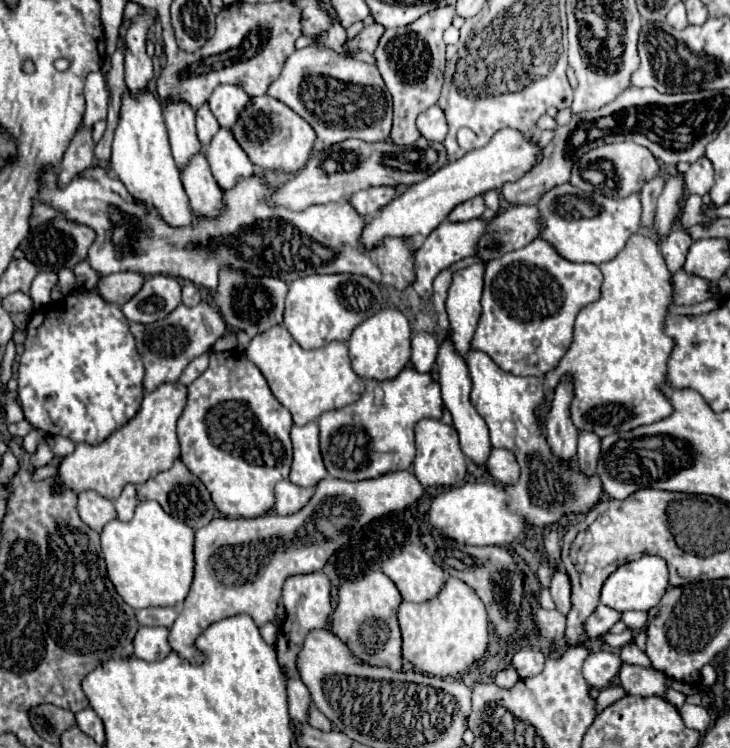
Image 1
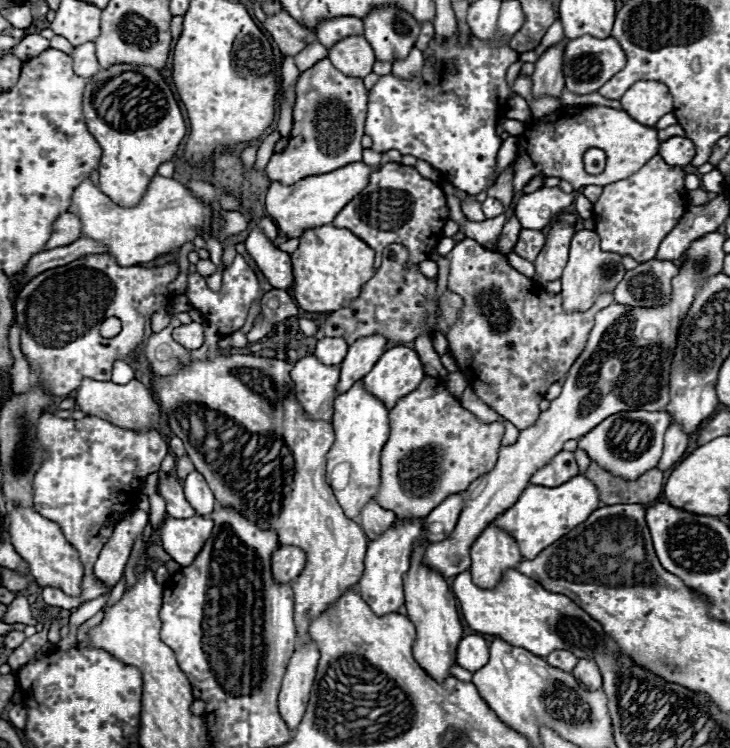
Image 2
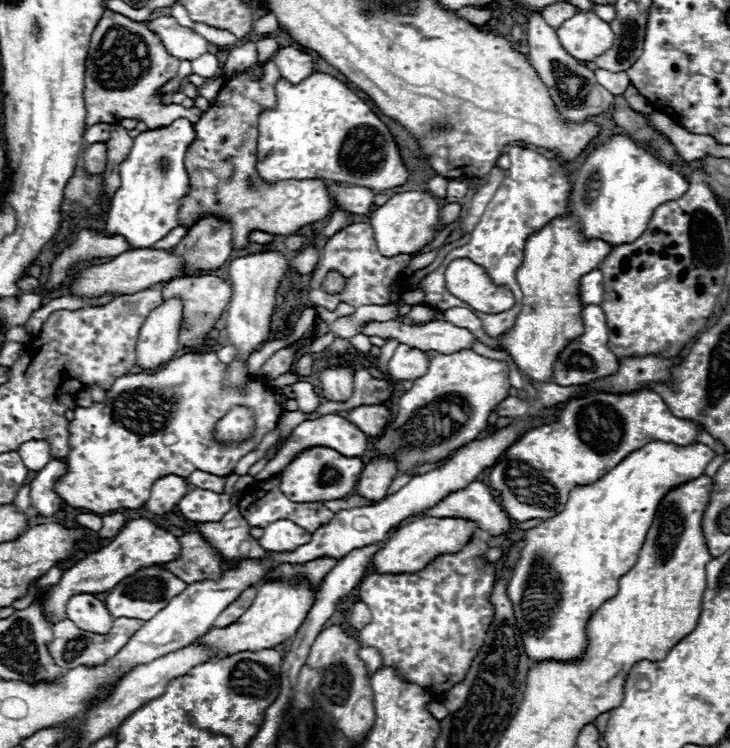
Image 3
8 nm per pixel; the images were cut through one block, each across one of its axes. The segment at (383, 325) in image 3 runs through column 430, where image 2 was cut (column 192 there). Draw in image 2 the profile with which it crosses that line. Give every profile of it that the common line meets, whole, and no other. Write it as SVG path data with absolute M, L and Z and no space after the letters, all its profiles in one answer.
M190 322L172 330L172 338L186 350L198 350L204 344L204 324Z

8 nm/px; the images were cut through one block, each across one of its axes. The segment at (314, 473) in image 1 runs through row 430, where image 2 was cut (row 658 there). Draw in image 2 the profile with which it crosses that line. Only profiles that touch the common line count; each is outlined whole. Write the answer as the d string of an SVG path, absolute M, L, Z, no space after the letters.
M306 642L294 650L288 662L284 684L278 696L278 710L290 730L294 730L300 724L306 712L308 696L316 676L318 658L320 654L316 642Z

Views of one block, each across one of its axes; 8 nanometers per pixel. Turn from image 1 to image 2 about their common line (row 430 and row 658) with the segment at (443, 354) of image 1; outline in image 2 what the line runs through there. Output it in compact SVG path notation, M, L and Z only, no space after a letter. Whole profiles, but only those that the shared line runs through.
M470 634L470 636L464 636L458 644L458 650L456 650L456 656L458 656L458 666L462 666L464 670L470 670L470 672L476 672L480 670L480 666L484 666L488 662L488 640L484 640L482 636L478 634Z

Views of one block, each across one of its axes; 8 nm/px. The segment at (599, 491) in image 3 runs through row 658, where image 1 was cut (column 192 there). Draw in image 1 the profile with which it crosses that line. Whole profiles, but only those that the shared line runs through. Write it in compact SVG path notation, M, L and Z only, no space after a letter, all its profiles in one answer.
M140 502L130 522L120 522L120 520L108 522L100 532L100 542L108 568L108 578L112 580L116 592L124 598L128 606L140 610L150 606L180 606L184 602L194 576L194 556L192 556L194 530L188 528L184 522L168 516L160 508L160 504Z

